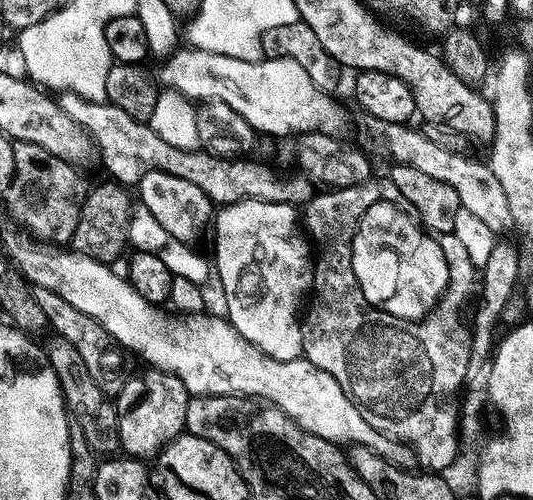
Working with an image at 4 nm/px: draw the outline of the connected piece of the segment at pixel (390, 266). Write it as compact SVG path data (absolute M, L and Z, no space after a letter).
M390 199L377 201L360 218L352 241L352 270L356 282L363 288L364 298L377 310L412 321L418 321L441 298L449 278L444 245L425 231L407 210L401 210Z

